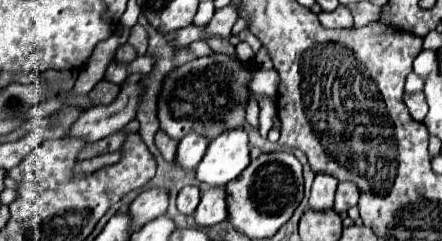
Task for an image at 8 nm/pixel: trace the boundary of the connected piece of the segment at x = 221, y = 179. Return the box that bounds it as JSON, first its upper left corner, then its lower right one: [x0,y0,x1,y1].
[196,128,248,188]

